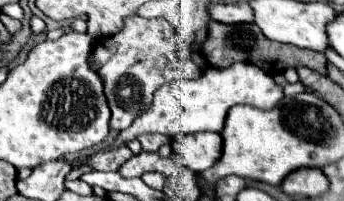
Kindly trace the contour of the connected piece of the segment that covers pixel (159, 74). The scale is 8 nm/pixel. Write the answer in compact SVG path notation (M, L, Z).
M129 16L123 20L123 28L117 34L97 40L93 56L99 64L97 72L105 82L105 96L111 108L111 130L121 132L129 128L131 122L151 104L153 92L165 82L199 76L199 68L191 60L185 62L179 58L177 50L183 46L185 42L167 20L145 20L141 16Z

